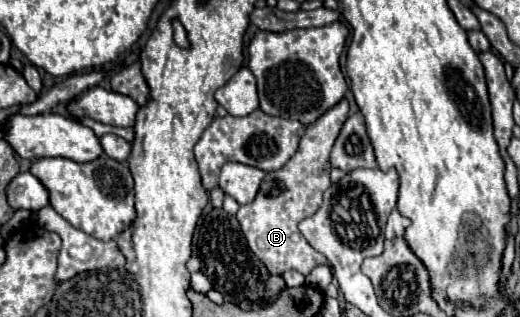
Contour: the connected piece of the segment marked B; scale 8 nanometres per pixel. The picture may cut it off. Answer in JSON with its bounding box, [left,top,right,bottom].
[236,99,348,275]

